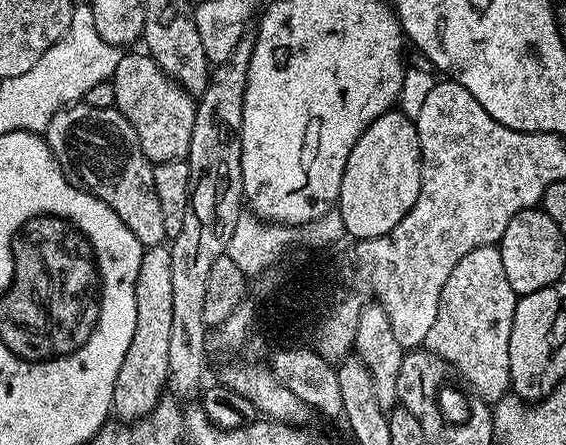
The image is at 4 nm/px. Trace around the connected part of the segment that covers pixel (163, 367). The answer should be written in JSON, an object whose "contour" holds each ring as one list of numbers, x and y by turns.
{"contour":[[167,246,145,250,136,282,138,321,134,325,134,337,130,341,130,347,126,349,126,357,122,357,122,369,118,369,118,381,114,385,112,411,117,420,143,419,162,402,168,382,167,353,170,329,173,328,173,280,177,274]]}

